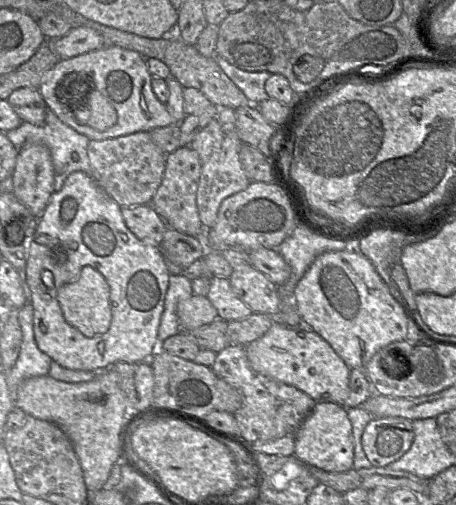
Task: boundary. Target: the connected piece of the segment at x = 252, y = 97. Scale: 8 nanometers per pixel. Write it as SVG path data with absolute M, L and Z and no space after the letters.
M215 54L215 61L252 104L270 99L265 91L265 83L273 75L272 73L241 70L218 54Z

